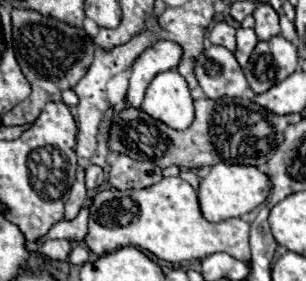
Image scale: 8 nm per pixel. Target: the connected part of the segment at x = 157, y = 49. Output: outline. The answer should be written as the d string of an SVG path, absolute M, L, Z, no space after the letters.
M159 40L153 46L149 46L133 64L129 90L127 90L127 102L139 108L149 82L159 72L177 68L181 56L183 56L183 48L171 40Z

